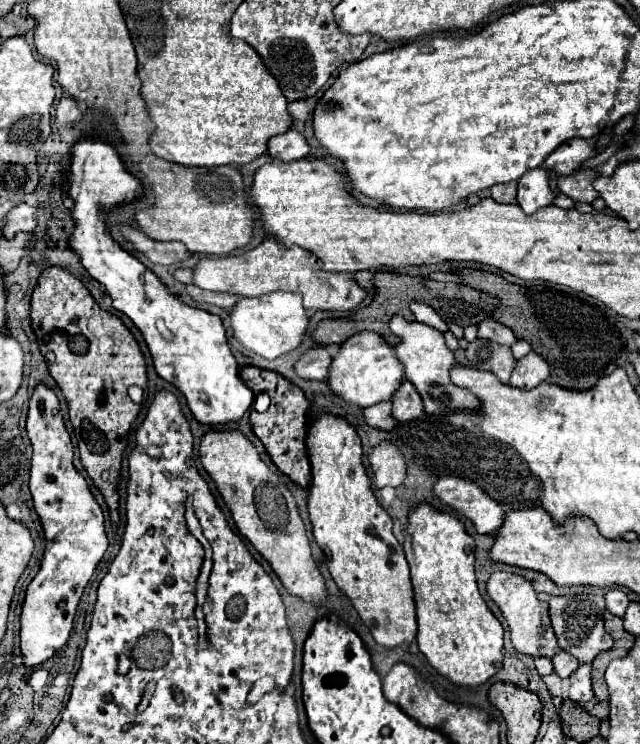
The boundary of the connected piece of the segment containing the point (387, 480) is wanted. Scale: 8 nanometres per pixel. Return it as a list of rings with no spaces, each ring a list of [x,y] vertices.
[[[382,442],[374,448],[374,452],[368,456],[370,462],[370,470],[372,470],[372,478],[374,478],[374,486],[380,490],[384,486],[392,486],[398,488],[404,478],[406,478],[406,464],[404,464],[404,456],[400,454],[400,450],[390,444],[390,442]]]

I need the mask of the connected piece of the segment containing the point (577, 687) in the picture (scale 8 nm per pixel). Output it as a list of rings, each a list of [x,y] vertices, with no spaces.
[[[580,664],[578,670],[570,676],[568,696],[574,702],[586,702],[586,700],[590,700],[594,696],[592,686],[590,686],[590,664]]]

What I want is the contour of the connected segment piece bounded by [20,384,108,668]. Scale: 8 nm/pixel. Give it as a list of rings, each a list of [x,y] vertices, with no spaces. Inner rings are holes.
[[[44,384],[36,386],[36,392],[32,394],[26,430],[34,450],[30,492],[46,536],[40,570],[26,590],[20,614],[20,650],[24,666],[36,668],[68,642],[76,606],[108,548],[108,538],[102,508],[90,492],[86,478],[74,468],[74,448],[60,412],[60,402]]]

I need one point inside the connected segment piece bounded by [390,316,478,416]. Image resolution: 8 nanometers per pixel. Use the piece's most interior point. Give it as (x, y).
(422, 351)

